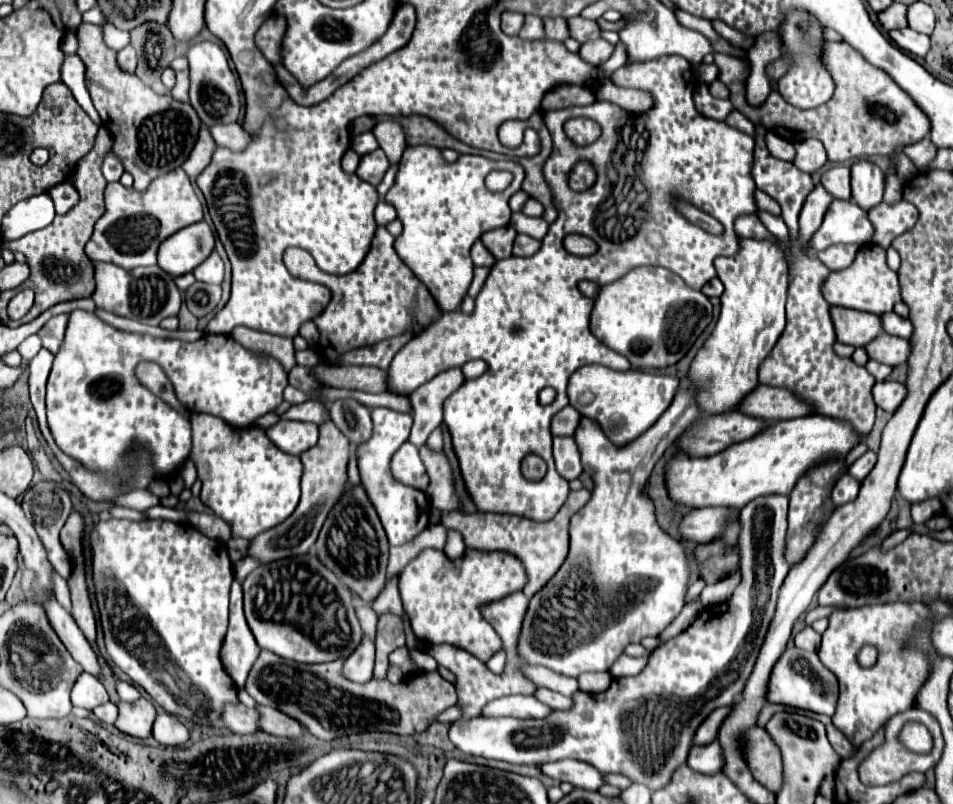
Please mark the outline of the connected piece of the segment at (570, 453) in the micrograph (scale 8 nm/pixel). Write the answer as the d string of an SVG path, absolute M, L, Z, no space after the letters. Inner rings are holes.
M555 436L553 438L553 456L555 456L555 466L557 472L565 480L575 480L581 476L583 466L581 466L581 452L575 442L575 438L569 436Z

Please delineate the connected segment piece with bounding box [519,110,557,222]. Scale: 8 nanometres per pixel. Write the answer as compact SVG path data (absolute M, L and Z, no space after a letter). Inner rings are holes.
M535 112L531 118L529 118L529 126L533 126L539 136L541 136L541 152L539 156L535 158L521 158L519 164L523 166L525 170L525 180L523 180L523 190L539 200L543 206L545 206L545 212L543 212L543 218L547 222L555 222L557 218L557 208L555 208L555 202L553 202L553 190L551 186L547 184L545 176L543 176L543 166L547 162L547 158L551 156L551 148L553 148L553 142L551 142L551 136L549 136L549 130L543 122L543 112Z

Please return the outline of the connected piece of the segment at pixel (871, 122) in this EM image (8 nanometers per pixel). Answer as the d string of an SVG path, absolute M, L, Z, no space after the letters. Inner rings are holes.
M821 42L821 64L835 82L833 98L815 110L799 110L783 100L779 90L771 90L761 106L751 106L745 100L745 82L751 74L751 64L729 54L715 54L719 80L731 90L733 106L745 114L755 126L763 126L783 140L797 144L807 138L823 142L829 162L849 162L857 156L889 156L899 144L913 144L927 136L927 116L907 98L899 86L879 68L871 66L847 42Z

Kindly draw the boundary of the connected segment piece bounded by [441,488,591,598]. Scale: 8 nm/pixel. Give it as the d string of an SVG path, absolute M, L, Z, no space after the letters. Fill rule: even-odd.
M589 490L571 492L565 506L555 514L555 518L547 522L535 522L529 518L513 516L513 514L487 514L487 512L473 512L473 514L447 514L443 512L441 524L457 530L463 536L467 548L481 550L481 552L507 552L515 556L527 574L527 584L523 594L527 598L535 596L563 566L569 554L569 520L575 512L579 512L591 498Z

